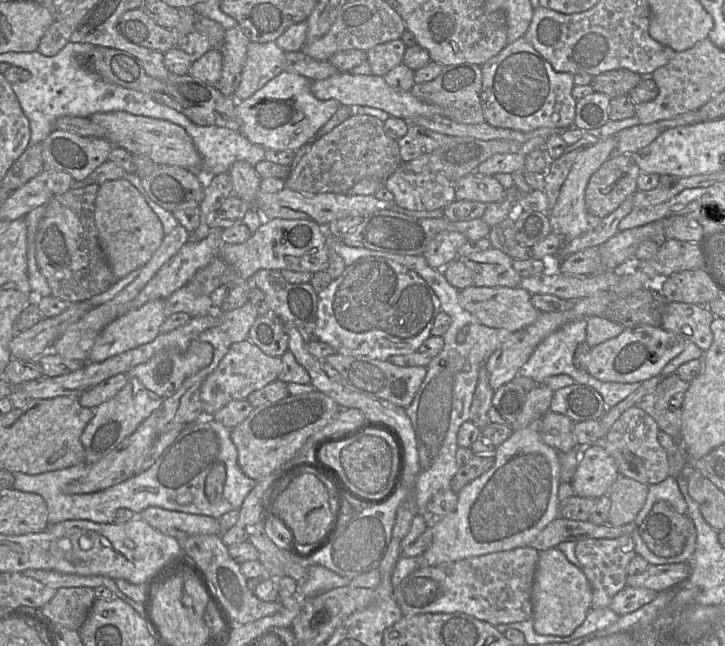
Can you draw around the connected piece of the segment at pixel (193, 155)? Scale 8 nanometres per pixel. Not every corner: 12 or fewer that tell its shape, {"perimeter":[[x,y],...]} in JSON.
{"perimeter":[[124,111],[89,117],[113,146],[200,171],[202,158],[184,128]]}

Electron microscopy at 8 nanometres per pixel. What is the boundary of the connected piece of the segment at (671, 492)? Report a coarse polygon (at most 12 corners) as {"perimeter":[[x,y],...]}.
{"perimeter":[[675,477],[649,485],[645,504],[635,517],[639,526],[654,503],[666,501],[678,513],[687,505]]}

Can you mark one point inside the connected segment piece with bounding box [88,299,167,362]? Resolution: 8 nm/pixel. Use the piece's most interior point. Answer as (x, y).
(137, 327)

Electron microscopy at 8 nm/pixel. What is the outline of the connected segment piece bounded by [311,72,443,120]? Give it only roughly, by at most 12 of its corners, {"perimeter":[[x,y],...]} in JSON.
{"perimeter":[[339,72],[312,81],[319,100],[369,106],[404,120],[443,116],[382,76]]}

